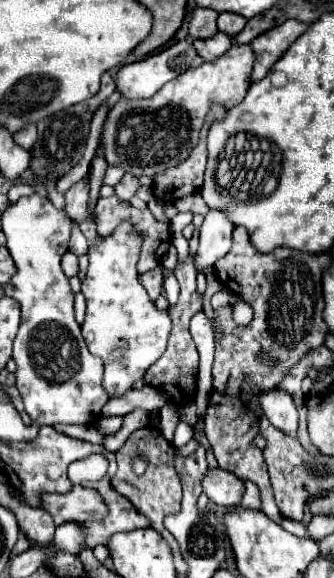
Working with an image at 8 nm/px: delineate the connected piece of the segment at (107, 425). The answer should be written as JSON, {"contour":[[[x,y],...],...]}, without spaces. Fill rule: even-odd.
{"contour":[[[103,417],[98,421],[98,431],[101,434],[112,435],[116,433],[122,426],[123,417]]]}

